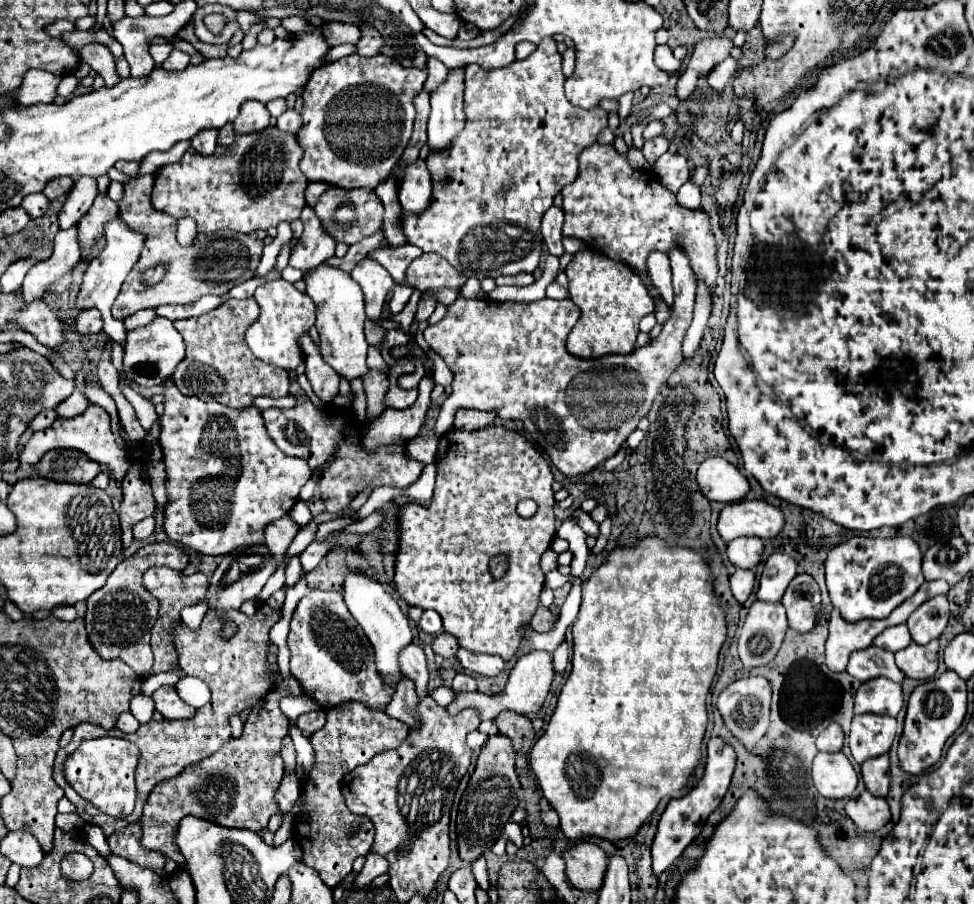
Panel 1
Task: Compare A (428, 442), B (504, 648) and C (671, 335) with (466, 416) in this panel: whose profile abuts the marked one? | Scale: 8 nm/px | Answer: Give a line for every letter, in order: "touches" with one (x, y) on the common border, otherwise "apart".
A: apart
B: touches (474, 428)
C: touches (473, 408)

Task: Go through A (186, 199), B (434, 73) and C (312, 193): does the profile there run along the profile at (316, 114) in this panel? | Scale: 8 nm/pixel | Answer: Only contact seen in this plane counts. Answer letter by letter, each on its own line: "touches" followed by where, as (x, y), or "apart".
A: touches (300, 160)
B: touches (425, 79)
C: touches (320, 181)

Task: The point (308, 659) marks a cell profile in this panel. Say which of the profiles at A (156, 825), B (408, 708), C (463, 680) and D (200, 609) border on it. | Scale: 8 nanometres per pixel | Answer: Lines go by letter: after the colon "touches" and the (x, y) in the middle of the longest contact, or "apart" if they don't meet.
A: touches (299, 683)
B: touches (391, 697)
C: apart
D: apart

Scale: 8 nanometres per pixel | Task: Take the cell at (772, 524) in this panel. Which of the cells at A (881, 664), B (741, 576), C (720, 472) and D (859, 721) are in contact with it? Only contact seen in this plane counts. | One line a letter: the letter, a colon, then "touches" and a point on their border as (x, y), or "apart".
A: apart
B: apart
C: touches (735, 501)
D: apart

